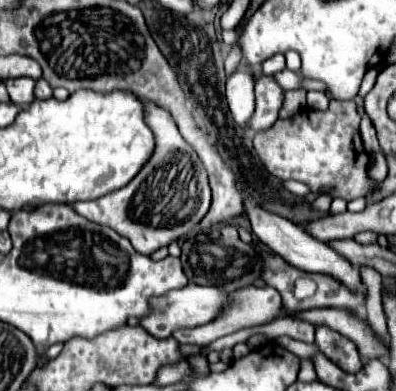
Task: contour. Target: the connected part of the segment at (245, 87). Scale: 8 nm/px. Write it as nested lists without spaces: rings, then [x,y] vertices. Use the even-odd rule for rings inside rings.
[[[241,66],[229,80],[227,80],[227,104],[233,114],[233,120],[239,126],[245,126],[253,114],[253,74],[251,68]]]

